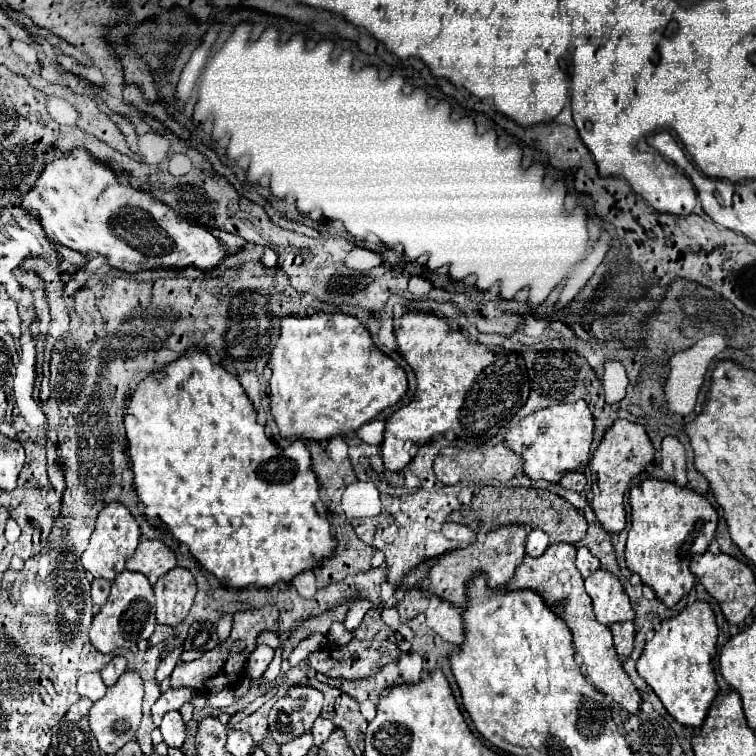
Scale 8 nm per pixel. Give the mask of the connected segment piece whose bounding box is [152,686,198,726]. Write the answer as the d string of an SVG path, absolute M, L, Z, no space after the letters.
M180 686L180 688L168 688L166 692L162 692L162 696L158 698L158 702L152 706L152 718L154 718L154 724L158 726L162 716L170 710L180 710L180 706L184 702L190 702L194 696L198 696L198 690L196 688L190 688L190 686Z

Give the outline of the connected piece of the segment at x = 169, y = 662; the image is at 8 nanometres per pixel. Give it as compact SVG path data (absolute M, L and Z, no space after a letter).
M178 646L178 648L174 648L172 652L168 652L166 658L162 658L162 662L160 662L160 666L158 666L158 672L156 672L156 680L162 682L164 678L168 678L168 676L172 674L174 666L176 666L178 660L180 660L180 654L182 654L182 648Z

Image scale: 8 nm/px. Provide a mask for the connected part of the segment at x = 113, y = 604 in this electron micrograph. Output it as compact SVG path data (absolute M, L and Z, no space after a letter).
M124 570L112 582L112 592L90 626L90 642L96 650L108 654L116 648L132 648L140 640L148 640L156 626L154 588L144 574Z

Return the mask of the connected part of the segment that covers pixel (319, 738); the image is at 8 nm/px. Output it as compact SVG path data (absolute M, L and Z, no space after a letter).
M322 716L316 718L314 726L312 726L312 736L314 736L314 744L320 746L324 740L328 740L328 736L334 732L334 722L332 720L326 720Z

